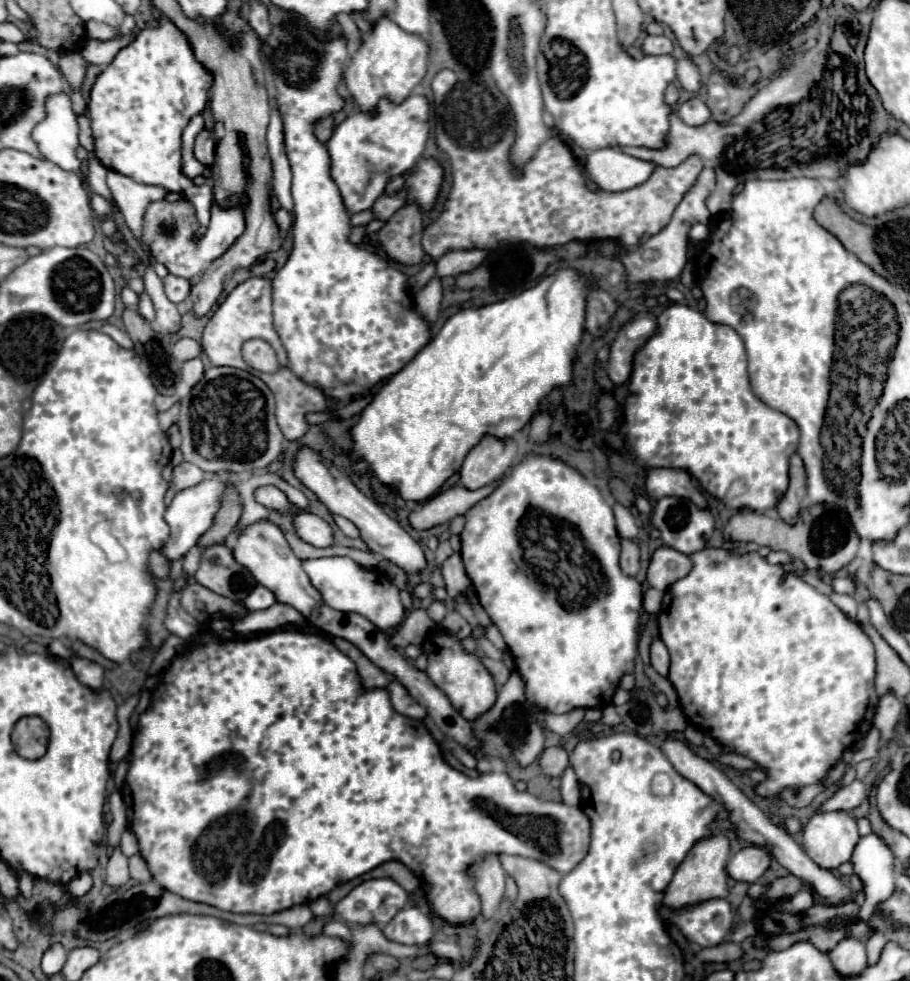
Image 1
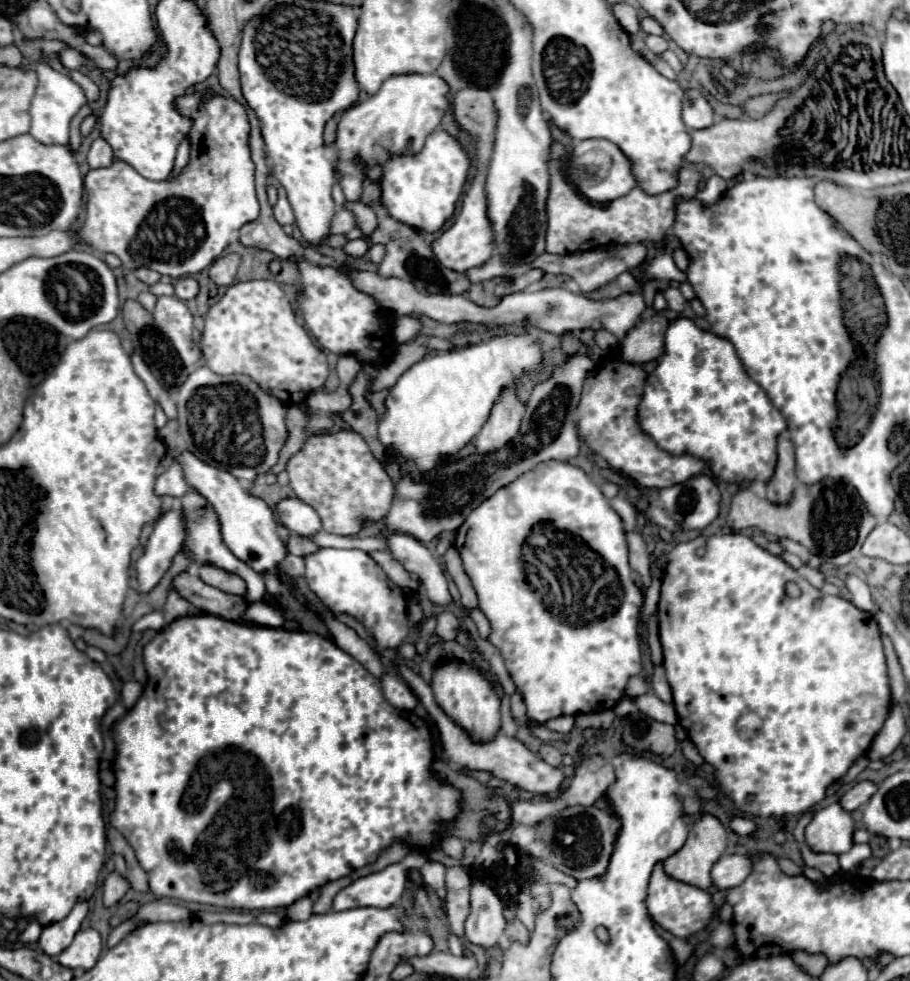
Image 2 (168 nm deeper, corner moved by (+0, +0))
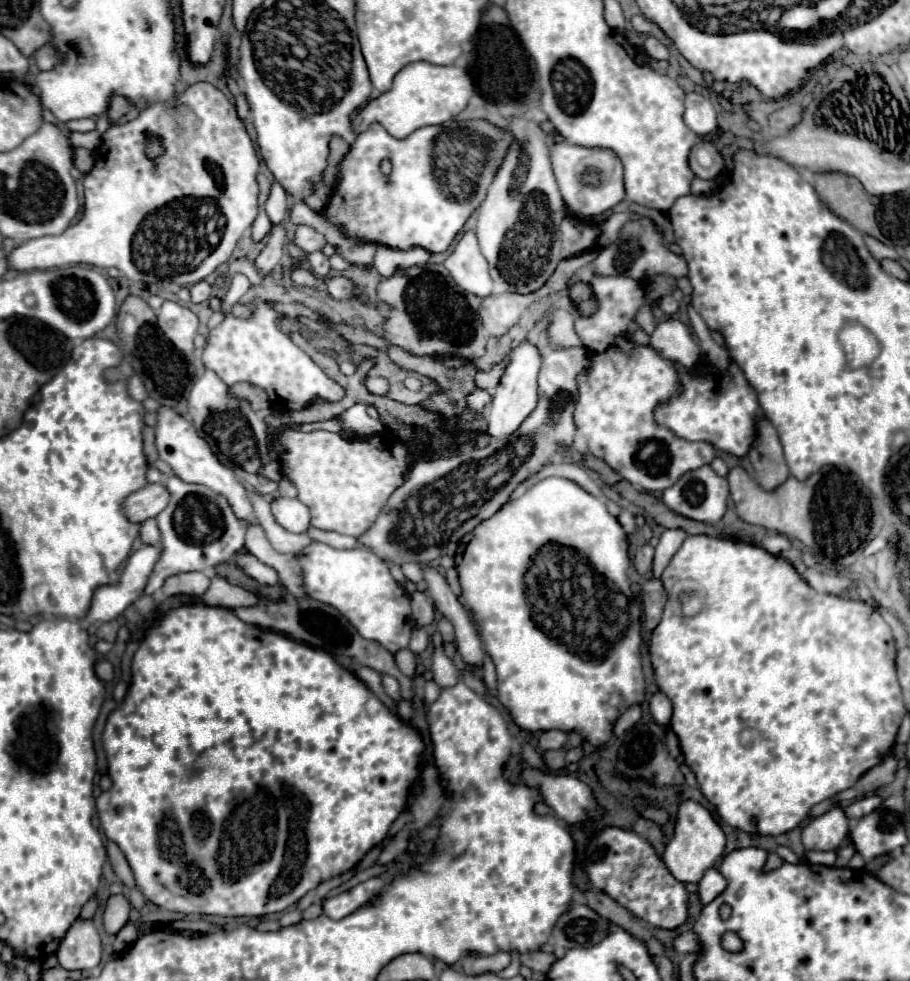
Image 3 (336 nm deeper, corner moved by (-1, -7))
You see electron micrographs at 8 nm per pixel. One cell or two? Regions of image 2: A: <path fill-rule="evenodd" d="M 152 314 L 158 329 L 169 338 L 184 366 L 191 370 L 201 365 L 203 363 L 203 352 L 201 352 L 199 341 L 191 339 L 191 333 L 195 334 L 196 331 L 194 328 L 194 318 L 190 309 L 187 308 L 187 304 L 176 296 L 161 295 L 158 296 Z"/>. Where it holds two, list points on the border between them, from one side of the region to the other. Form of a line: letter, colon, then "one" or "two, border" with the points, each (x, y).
A: one

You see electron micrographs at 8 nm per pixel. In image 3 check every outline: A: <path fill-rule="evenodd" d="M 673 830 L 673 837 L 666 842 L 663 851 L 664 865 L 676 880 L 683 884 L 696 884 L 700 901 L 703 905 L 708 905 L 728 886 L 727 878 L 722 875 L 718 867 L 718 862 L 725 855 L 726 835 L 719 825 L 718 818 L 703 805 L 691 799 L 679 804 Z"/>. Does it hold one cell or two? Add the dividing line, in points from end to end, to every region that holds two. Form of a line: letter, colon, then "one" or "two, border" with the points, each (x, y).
A: two, border (717, 866), (711, 867), (697, 884)

